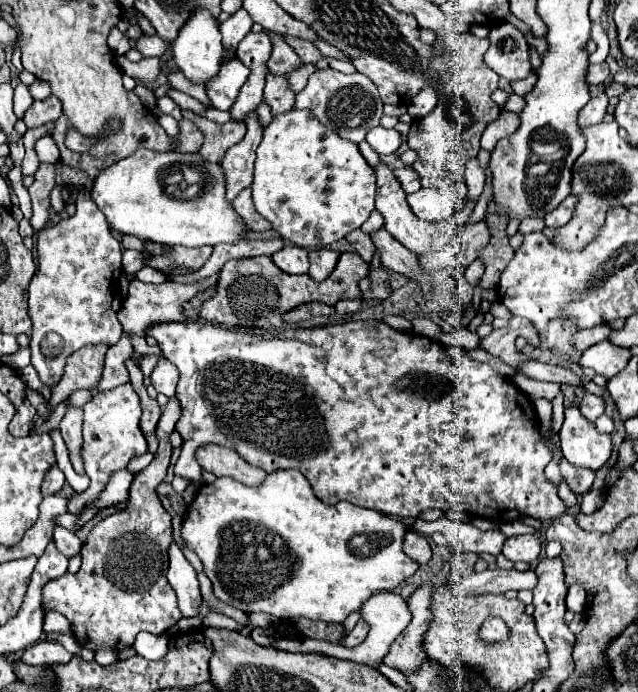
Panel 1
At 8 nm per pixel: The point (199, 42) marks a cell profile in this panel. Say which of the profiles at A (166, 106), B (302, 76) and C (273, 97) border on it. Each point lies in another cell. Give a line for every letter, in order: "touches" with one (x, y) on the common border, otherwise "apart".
A: apart
B: apart
C: apart

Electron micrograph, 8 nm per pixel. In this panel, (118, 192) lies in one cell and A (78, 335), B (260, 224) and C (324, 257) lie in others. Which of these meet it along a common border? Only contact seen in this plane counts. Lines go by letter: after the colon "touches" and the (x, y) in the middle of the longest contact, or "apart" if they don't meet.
A: touches (103, 214)
B: touches (238, 216)
C: apart

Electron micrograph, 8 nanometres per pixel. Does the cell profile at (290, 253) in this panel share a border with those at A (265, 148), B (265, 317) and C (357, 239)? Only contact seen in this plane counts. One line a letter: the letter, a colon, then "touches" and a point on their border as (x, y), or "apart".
A: touches (299, 245)
B: touches (285, 271)
C: apart

